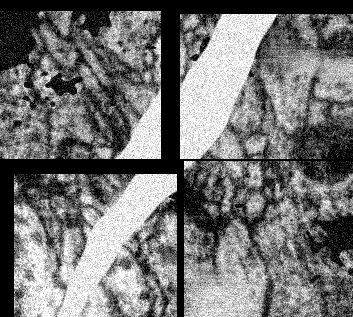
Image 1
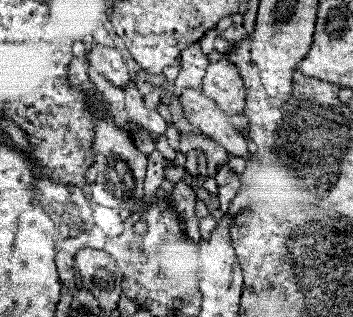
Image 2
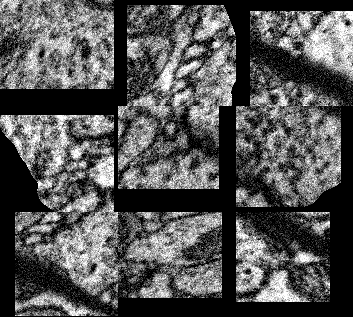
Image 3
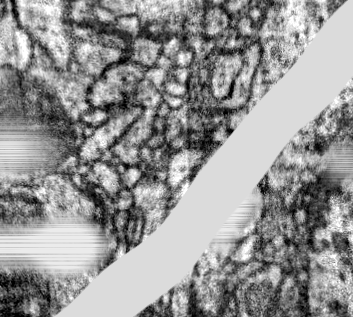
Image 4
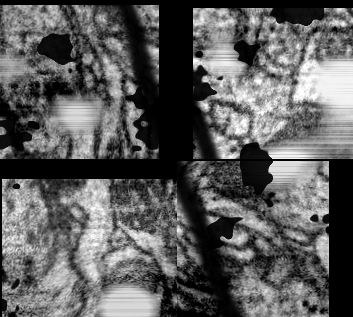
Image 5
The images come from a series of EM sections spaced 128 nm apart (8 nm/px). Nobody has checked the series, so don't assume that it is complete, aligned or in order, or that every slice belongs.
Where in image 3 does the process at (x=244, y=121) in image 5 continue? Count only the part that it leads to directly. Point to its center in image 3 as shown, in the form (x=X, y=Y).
(x=207, y=277)

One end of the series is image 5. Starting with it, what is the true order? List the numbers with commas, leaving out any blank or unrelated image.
5, 4, 2, 1, 3

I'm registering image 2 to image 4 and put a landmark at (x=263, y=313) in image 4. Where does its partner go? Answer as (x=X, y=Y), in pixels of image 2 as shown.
(x=102, y=294)

